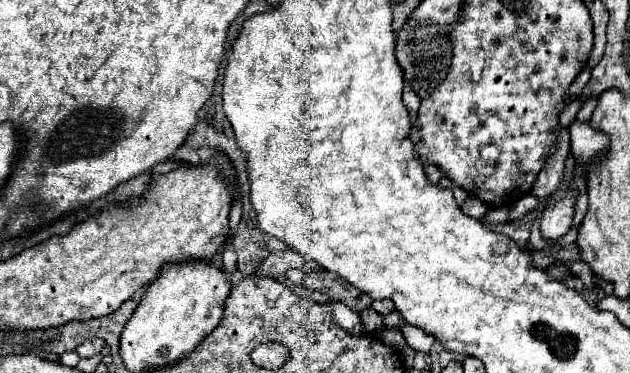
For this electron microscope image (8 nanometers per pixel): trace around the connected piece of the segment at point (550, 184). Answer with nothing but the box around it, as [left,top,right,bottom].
[531,127,569,199]

